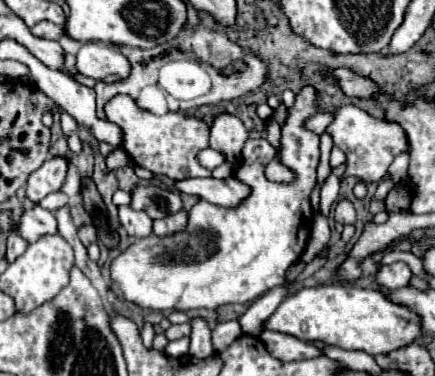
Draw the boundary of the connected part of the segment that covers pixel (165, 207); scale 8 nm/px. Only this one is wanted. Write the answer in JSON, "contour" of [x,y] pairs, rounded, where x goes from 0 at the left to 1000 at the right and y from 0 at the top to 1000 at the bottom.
{"contour":[[[310,489],[301,505],[301,553],[333,564],[343,580],[375,580],[379,569],[398,569],[416,559],[416,521],[389,500],[370,495],[329,495]]]}

